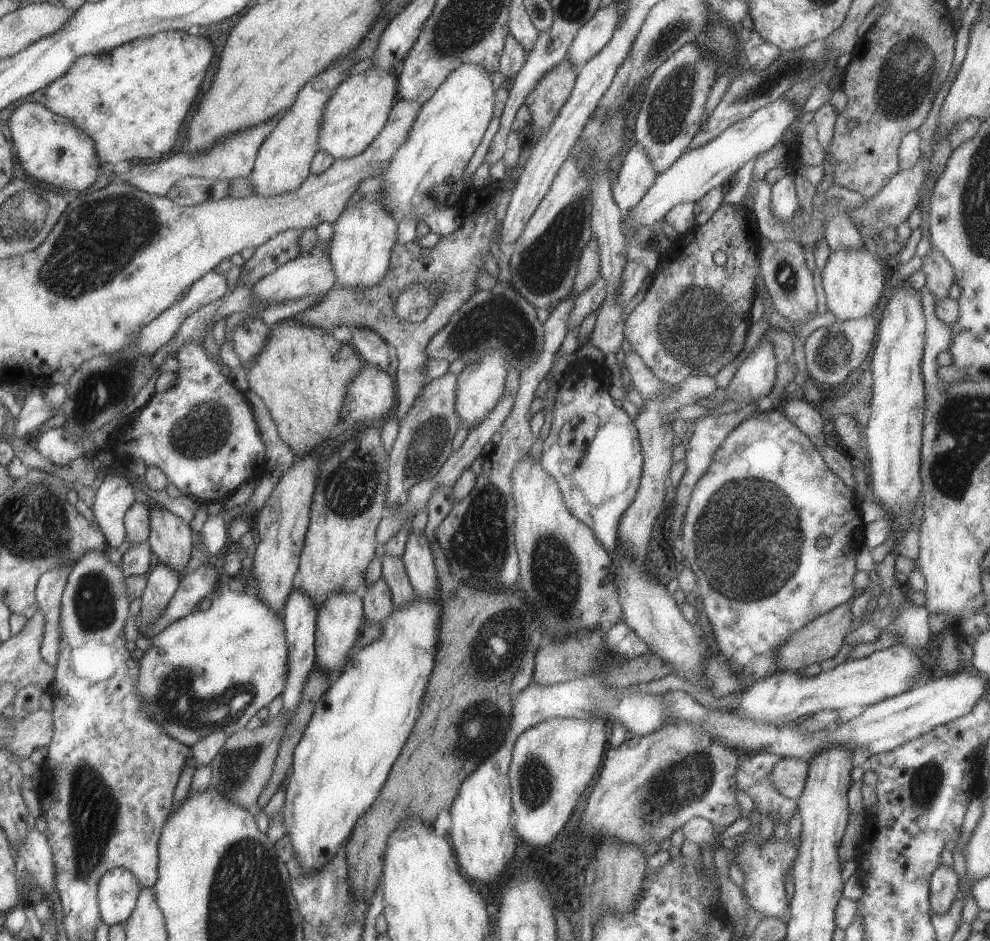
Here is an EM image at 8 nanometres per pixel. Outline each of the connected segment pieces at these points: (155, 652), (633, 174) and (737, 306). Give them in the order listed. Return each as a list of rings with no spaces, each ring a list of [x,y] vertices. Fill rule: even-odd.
[[[219,572],[219,578],[217,582],[219,585],[215,588],[215,592],[210,596],[210,606],[207,610],[191,612],[183,618],[174,620],[169,623],[169,626],[165,626],[163,630],[159,631],[157,636],[153,636],[151,639],[151,646],[148,650],[145,650],[143,656],[139,662],[139,668],[137,668],[137,680],[135,680],[135,690],[139,694],[139,700],[141,700],[141,706],[143,710],[147,711],[147,716],[161,728],[167,736],[171,739],[178,740],[181,744],[190,747],[195,744],[197,740],[201,740],[203,736],[207,736],[209,732],[223,731],[226,735],[237,732],[240,728],[246,726],[248,720],[255,716],[255,713],[264,706],[267,707],[269,702],[279,696],[285,688],[285,680],[287,680],[287,644],[285,642],[285,630],[283,630],[283,622],[281,622],[282,616],[279,612],[273,612],[271,608],[265,606],[265,602],[261,602],[259,598],[251,592],[237,593],[229,590],[229,576],[227,573]]]
[[[634,142],[625,154],[615,184],[611,187],[613,202],[623,212],[632,209],[649,190],[657,175],[641,144]]]
[[[721,203],[705,224],[695,225],[673,242],[664,244],[652,272],[653,281],[623,324],[624,338],[630,350],[662,383],[676,385],[687,375],[713,378],[744,348],[744,338],[751,325],[751,305],[757,296],[754,280],[758,272],[760,232],[755,220],[750,209],[741,203]],[[717,250],[725,252],[723,265],[713,262],[713,253]]]

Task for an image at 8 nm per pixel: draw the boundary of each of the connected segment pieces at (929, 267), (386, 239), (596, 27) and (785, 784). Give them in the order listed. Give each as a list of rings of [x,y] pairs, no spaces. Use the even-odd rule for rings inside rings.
[[[932,245],[930,247],[930,250],[920,258],[921,270],[926,280],[924,286],[931,292],[937,304],[947,297],[947,290],[954,283],[954,274],[951,264]]]
[[[369,195],[355,205],[345,206],[332,223],[332,236],[328,248],[329,262],[335,274],[335,282],[343,288],[371,288],[387,272],[389,256],[396,242],[396,222],[378,200]]]
[[[614,1],[604,7],[599,6],[593,16],[579,27],[575,38],[566,50],[569,64],[580,68],[609,42],[615,24],[619,21],[619,12],[613,4]]]
[[[780,758],[767,776],[771,788],[783,798],[797,800],[807,776],[807,763],[801,758]]]

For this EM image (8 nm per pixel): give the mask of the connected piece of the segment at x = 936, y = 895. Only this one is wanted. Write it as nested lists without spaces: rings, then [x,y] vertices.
[[[939,864],[929,880],[929,904],[932,914],[944,914],[959,895],[959,883],[955,870]]]

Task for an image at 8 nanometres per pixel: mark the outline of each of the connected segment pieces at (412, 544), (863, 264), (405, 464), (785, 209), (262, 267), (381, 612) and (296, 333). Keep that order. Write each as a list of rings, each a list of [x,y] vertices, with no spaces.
[[[410,530],[401,558],[414,594],[421,598],[429,598],[433,602],[437,598],[435,590],[438,580],[429,542],[424,532],[413,534],[413,530]]]
[[[837,248],[830,250],[825,265],[821,271],[822,289],[826,296],[826,306],[838,321],[872,316],[881,294],[887,288],[888,278],[881,272],[881,262],[865,248],[849,250]]]
[[[451,372],[429,379],[423,384],[417,400],[413,400],[413,406],[403,416],[403,420],[398,421],[397,436],[387,457],[386,507],[401,502],[407,490],[414,484],[433,478],[447,457],[453,454],[451,440],[459,422],[454,408],[456,384],[457,375]]]
[[[794,172],[785,174],[770,186],[769,210],[779,220],[791,220],[796,215],[798,204],[795,186],[793,185]]]
[[[289,229],[279,232],[263,244],[256,246],[253,256],[246,259],[242,264],[240,276],[243,276],[243,278],[235,286],[250,287],[261,277],[273,272],[289,260],[293,260],[301,250],[301,248],[298,248],[301,231],[301,229]]]
[[[381,576],[373,583],[364,582],[366,593],[362,597],[364,618],[367,622],[385,622],[391,612],[392,596],[387,583]]]
[[[287,318],[269,327],[269,338],[265,346],[255,356],[249,368],[243,368],[248,388],[253,391],[265,405],[272,418],[279,438],[287,444],[294,456],[305,456],[313,448],[321,446],[327,436],[339,424],[339,412],[344,400],[349,380],[361,370],[363,360],[353,346],[333,338],[330,332],[315,326],[305,326]]]

